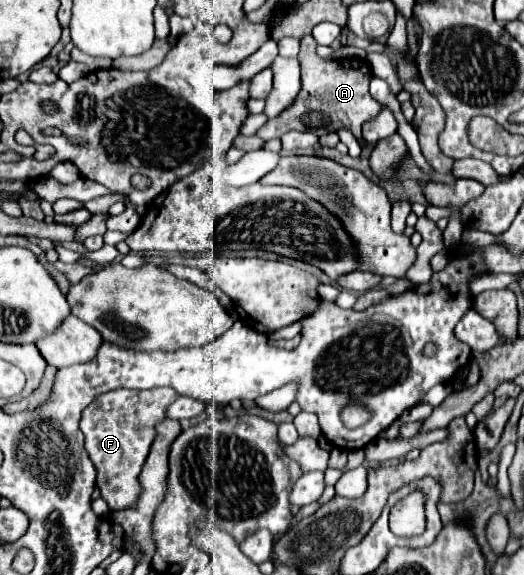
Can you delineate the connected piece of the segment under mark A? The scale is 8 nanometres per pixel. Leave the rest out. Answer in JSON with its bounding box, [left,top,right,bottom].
[256,36,380,144]

